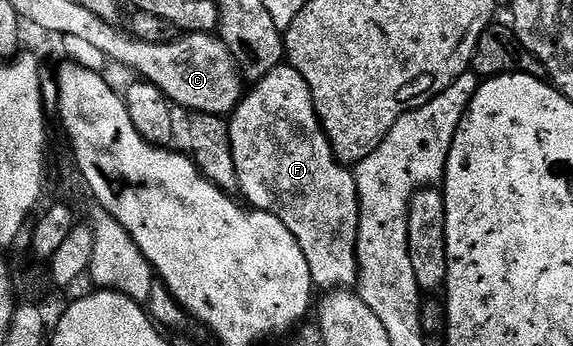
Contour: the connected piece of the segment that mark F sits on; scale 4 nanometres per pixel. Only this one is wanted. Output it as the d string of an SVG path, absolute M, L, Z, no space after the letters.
M280 65L268 72L239 100L239 106L235 108L229 119L227 138L229 140L233 176L235 175L236 181L239 182L240 193L248 199L246 202L256 211L264 211L273 217L277 217L281 221L281 225L285 225L285 229L289 229L289 233L299 242L299 249L303 252L303 262L309 275L311 271L312 277L323 286L323 289L334 288L338 284L335 282L339 279L339 259L335 256L335 234L338 233L339 226L343 223L343 195L354 196L356 194L355 185L352 180L352 172L331 154L331 146L318 125L318 120L315 117L315 106L311 103L311 94L301 75L294 71L290 65Z

